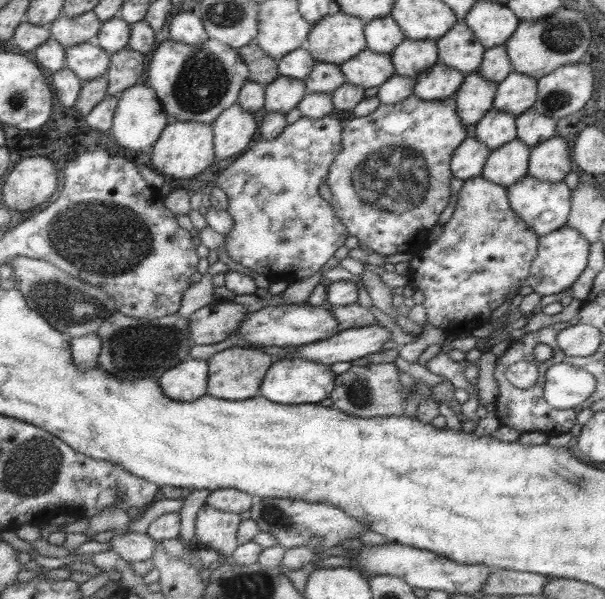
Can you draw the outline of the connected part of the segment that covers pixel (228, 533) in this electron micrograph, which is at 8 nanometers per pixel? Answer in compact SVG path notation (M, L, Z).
M204 505L196 518L194 542L199 544L199 549L218 551L222 559L233 557L239 546L236 536L241 522L240 514L221 512Z

